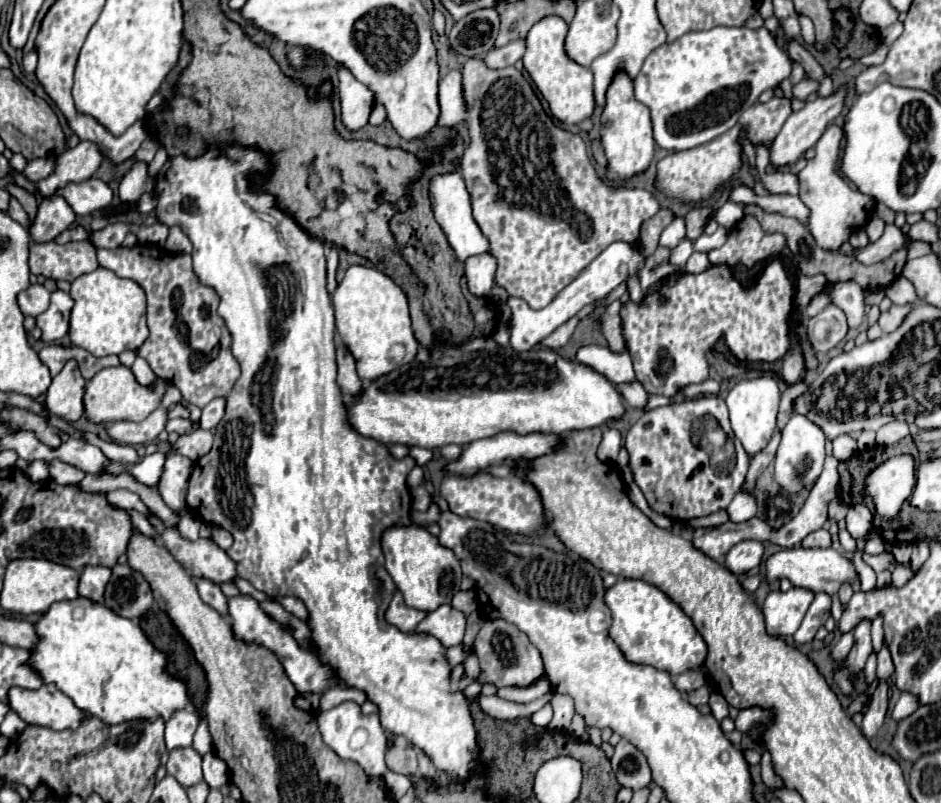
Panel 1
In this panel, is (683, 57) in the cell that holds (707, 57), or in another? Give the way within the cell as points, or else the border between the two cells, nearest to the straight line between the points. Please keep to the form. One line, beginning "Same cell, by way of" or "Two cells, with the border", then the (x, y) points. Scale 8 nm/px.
Same cell, by way of (692, 71)

